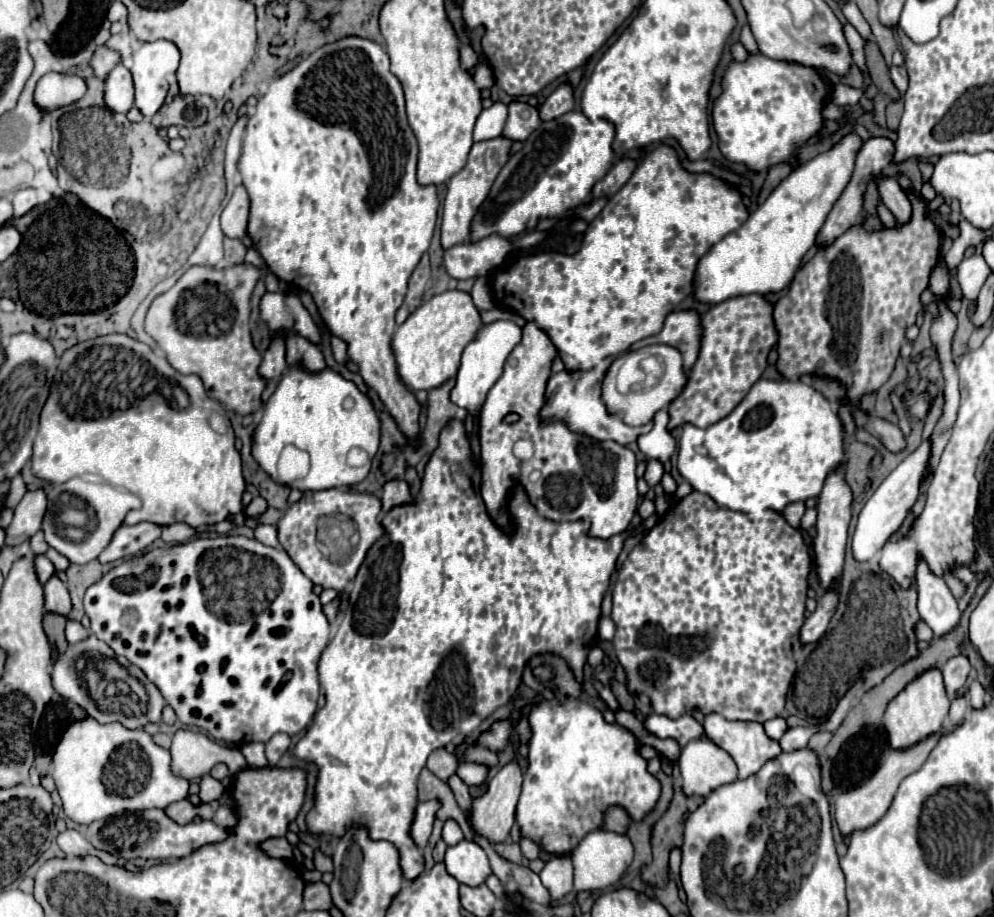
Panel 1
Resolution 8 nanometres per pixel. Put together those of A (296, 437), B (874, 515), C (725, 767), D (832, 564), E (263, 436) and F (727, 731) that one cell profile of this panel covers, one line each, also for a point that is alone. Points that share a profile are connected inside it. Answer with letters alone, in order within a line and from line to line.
A E
B
C
D
F

